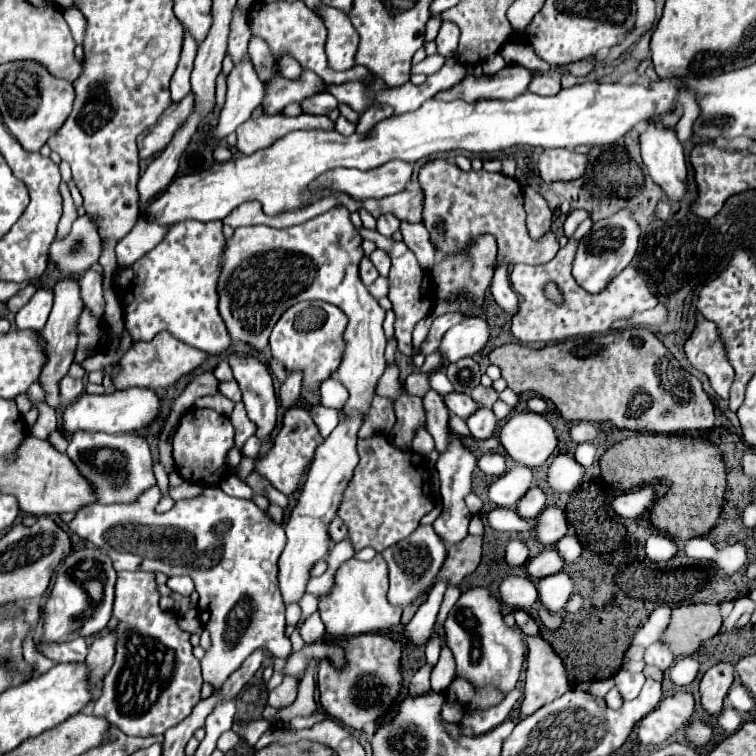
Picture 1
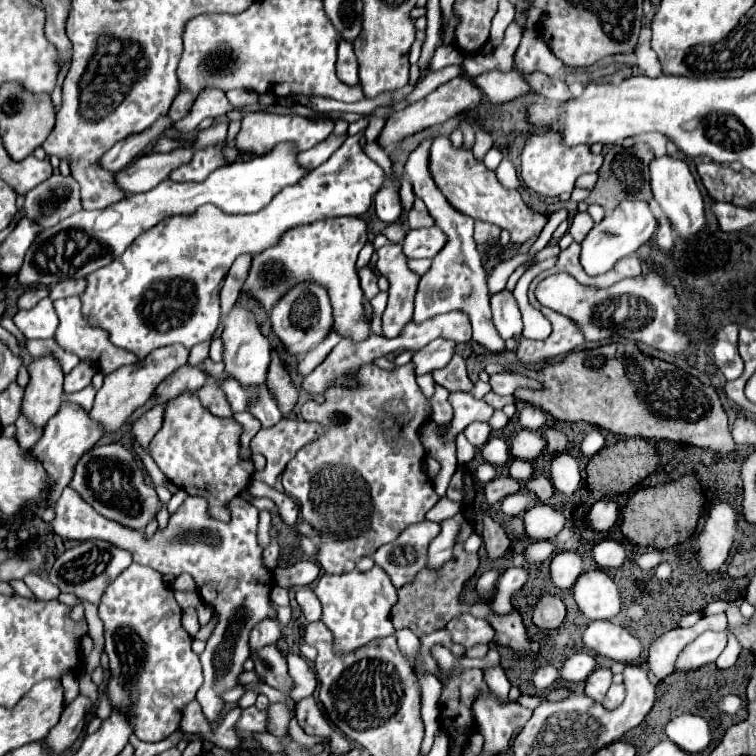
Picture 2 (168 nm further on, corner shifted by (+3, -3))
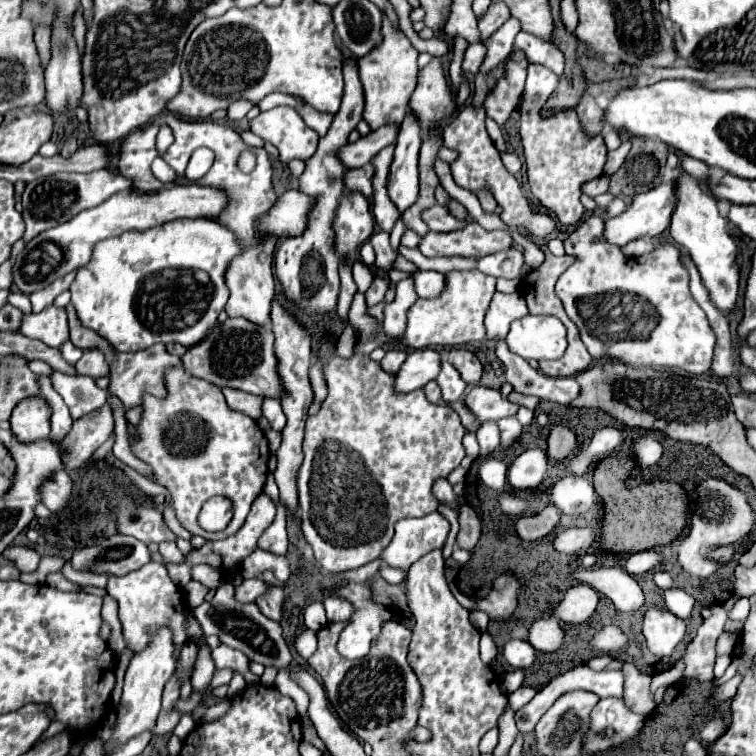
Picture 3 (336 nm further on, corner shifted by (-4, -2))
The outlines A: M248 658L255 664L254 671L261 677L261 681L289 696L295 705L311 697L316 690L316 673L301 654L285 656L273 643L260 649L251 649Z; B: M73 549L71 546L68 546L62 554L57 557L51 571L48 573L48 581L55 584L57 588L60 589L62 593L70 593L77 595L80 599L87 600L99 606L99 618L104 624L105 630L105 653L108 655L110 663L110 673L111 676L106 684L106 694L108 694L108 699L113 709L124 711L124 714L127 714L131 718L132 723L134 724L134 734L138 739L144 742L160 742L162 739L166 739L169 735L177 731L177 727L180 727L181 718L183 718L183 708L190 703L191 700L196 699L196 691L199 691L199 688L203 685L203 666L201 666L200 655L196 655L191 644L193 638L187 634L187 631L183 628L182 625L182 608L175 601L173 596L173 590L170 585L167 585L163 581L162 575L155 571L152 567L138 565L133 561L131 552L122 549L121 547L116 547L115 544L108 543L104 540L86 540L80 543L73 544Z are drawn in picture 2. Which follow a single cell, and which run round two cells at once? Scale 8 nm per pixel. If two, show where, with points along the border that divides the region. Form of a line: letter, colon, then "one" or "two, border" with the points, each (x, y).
A: two, border (286, 656), (287, 671), (291, 680), (289, 696)
B: two, border (134, 562), (104, 589), (99, 603)

